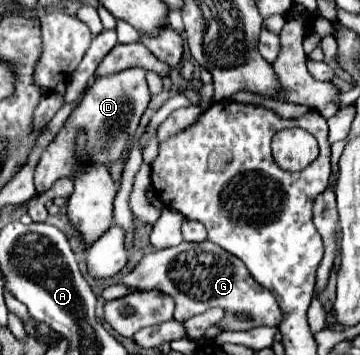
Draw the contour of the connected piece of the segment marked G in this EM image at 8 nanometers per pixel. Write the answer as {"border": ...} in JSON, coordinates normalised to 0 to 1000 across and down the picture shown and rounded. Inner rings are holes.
{"border":[[[575,676],[553,682],[553,687],[503,682],[486,699],[408,710],[397,721],[397,732],[381,744],[381,755],[364,772],[342,777],[336,794],[353,800],[353,806],[375,806],[386,817],[425,817],[431,811],[431,817],[442,817],[453,828],[469,828],[486,845],[486,901],[497,901],[497,907],[508,907],[519,896],[536,896],[547,885],[564,885],[581,868],[619,868],[631,879],[631,890],[642,901],[636,930],[697,930],[697,924],[714,924],[714,918],[775,918],[775,907],[786,896],[758,828],[703,789],[703,777],[681,755],[681,744],[664,727],[642,721],[636,710],[614,704],[603,687],[586,687]],[[642,885],[653,890],[653,901],[658,901],[664,885],[686,885],[686,901],[664,901],[664,918],[642,918],[642,913],[653,913]]]}

